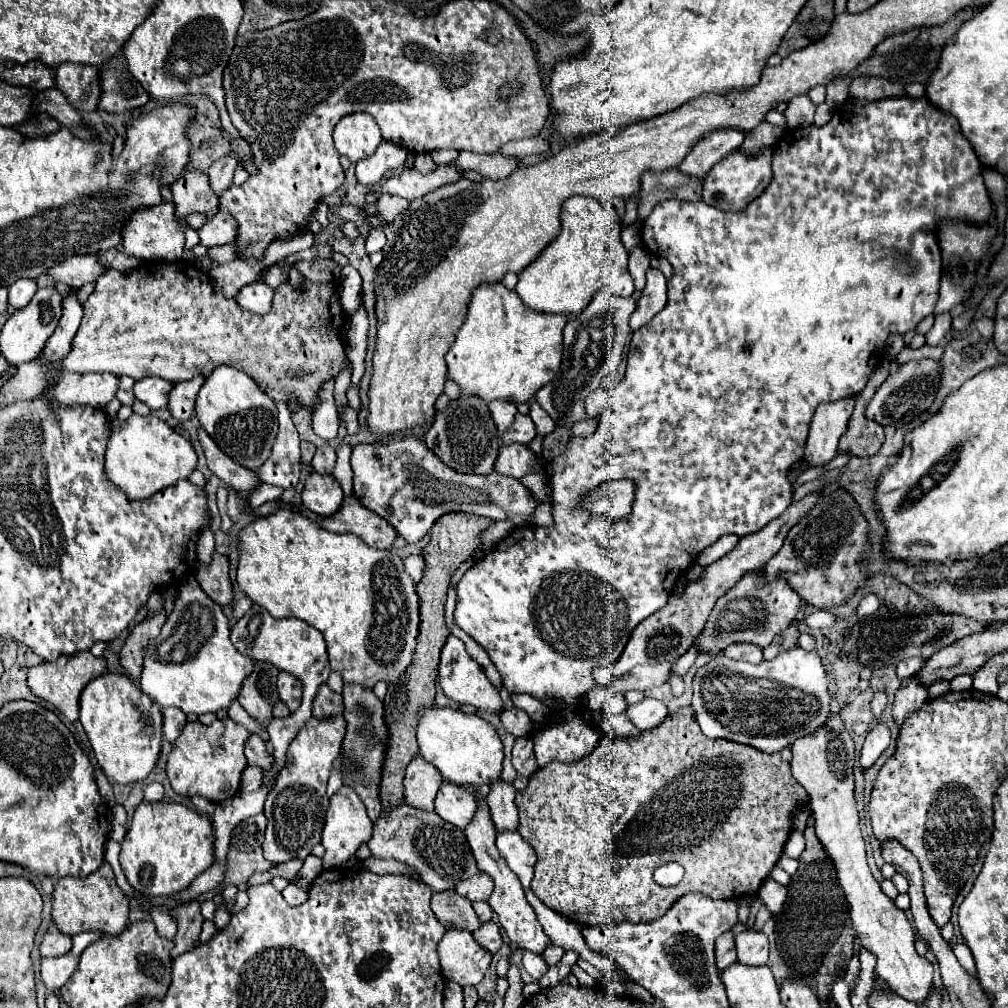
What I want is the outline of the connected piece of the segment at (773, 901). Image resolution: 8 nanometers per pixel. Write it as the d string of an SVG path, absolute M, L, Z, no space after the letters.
M771 877L765 879L765 883L759 889L759 899L765 903L765 907L777 915L783 911L783 905L787 901L787 889L779 883L775 883Z

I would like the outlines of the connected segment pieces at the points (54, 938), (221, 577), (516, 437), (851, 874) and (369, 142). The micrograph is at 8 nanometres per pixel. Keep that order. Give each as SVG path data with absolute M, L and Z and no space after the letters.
M51 925L41 941L41 955L43 957L59 957L71 949L71 939L67 935L59 935L59 931Z
M215 553L211 565L201 567L195 573L201 589L219 605L229 605L233 601L233 587L229 579L229 557Z
M517 413L513 427L503 435L503 443L523 443L523 445L529 445L535 439L535 435L537 435L537 431L535 431L535 425L531 423L531 417Z
M831 713L829 719L815 733L797 739L791 745L791 751L791 773L797 779L797 783L803 785L809 793L809 807L815 817L815 833L837 867L837 877L851 907L855 931L861 939L861 945L877 955L877 977L887 981L891 989L903 999L921 1003L933 985L933 965L925 957L917 955L913 947L915 931L909 919L881 891L879 883L873 879L869 871L855 801L853 737L849 735L841 717Z
M353 113L343 117L333 131L333 139L339 155L349 157L351 163L371 157L383 141L375 119L367 113Z

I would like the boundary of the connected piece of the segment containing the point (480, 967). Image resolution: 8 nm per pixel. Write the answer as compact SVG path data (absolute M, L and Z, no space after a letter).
M445 927L445 933L437 943L437 953L443 975L461 987L481 983L493 959L471 933L463 933L457 927Z

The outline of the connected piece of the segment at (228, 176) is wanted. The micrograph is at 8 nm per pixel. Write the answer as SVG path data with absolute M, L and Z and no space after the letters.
M231 153L219 161L215 161L209 169L209 181L211 181L211 189L217 197L221 197L233 183L233 171L237 167L237 157Z

